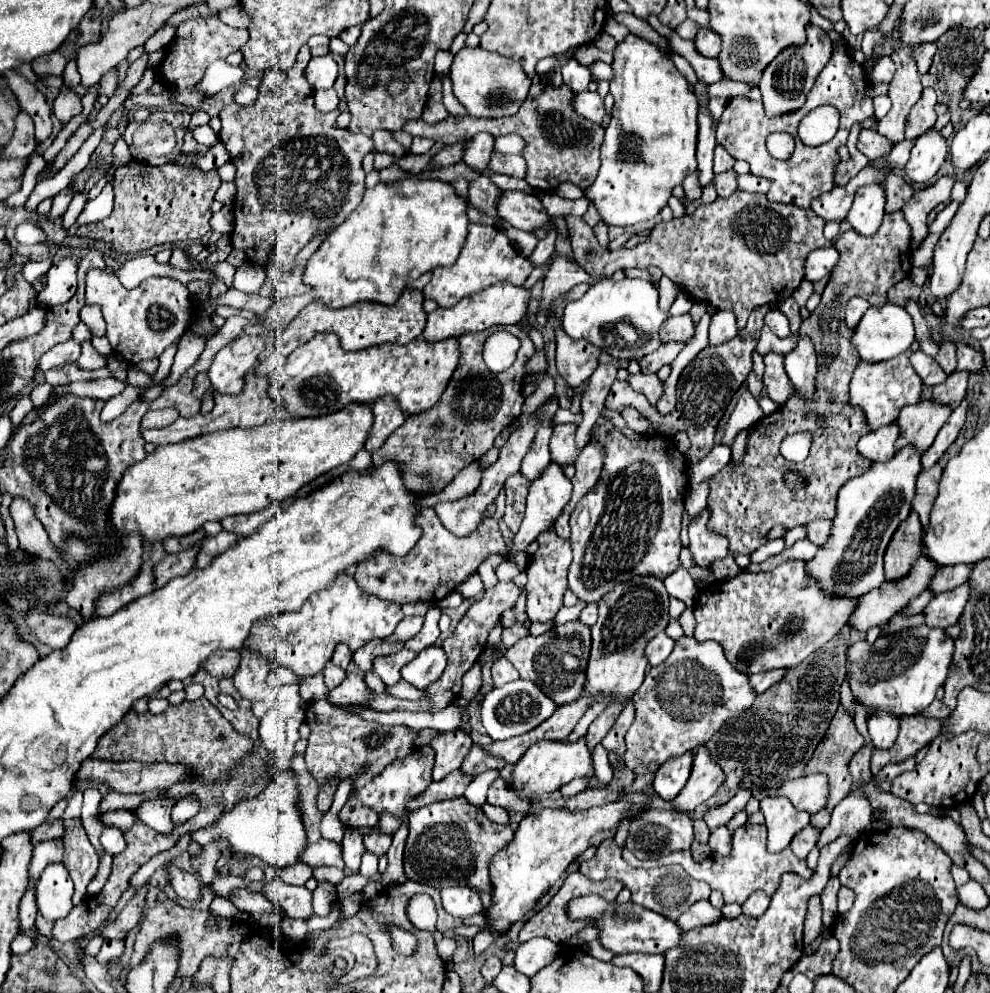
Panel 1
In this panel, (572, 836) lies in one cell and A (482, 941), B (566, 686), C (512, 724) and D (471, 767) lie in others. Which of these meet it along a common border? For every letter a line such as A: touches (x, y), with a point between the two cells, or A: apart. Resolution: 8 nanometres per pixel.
A: touches (491, 932)
B: apart
C: apart
D: apart

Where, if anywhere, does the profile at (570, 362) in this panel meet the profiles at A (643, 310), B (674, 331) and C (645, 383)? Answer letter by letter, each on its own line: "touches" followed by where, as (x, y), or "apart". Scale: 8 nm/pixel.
A: touches (579, 338)
B: apart
C: apart

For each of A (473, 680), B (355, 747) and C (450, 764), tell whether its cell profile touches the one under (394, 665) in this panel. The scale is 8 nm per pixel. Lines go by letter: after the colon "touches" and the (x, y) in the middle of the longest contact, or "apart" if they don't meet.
A: apart
B: apart
C: apart

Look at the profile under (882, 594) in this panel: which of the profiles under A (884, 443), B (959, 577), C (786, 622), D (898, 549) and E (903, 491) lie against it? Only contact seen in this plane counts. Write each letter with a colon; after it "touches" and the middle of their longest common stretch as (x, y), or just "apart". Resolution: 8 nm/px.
A: apart
B: touches (931, 577)
C: touches (852, 612)
D: touches (907, 573)
E: touches (872, 590)

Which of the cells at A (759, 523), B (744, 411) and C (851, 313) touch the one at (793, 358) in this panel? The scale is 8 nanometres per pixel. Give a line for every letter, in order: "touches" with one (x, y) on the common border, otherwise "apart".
A: touches (817, 367)
B: apart
C: apart

